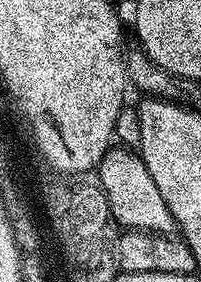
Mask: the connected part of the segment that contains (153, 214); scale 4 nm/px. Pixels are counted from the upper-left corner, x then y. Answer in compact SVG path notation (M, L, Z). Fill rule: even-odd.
M112 148L101 159L97 173L105 188L105 196L109 200L111 215L120 227L128 230L147 230L151 234L176 233L173 212L169 212L169 204L161 197L153 176L149 176L149 168L145 168L142 157L131 148Z

